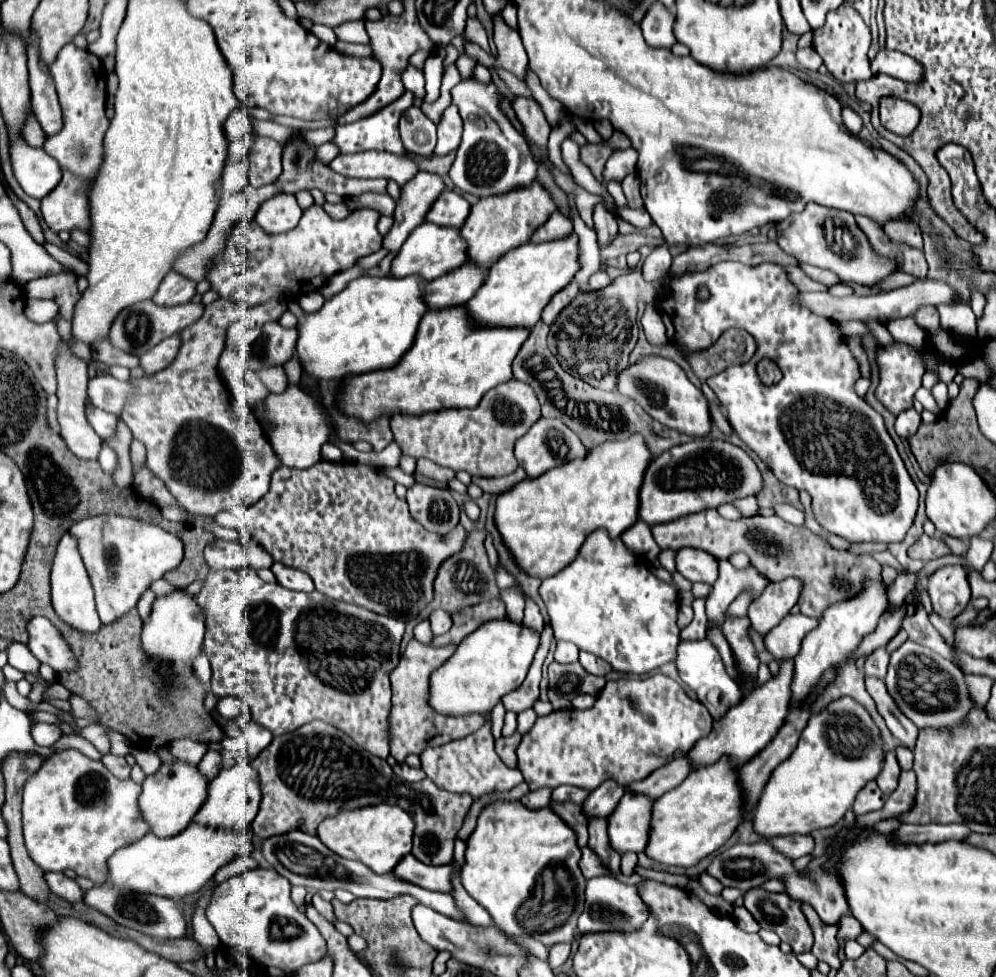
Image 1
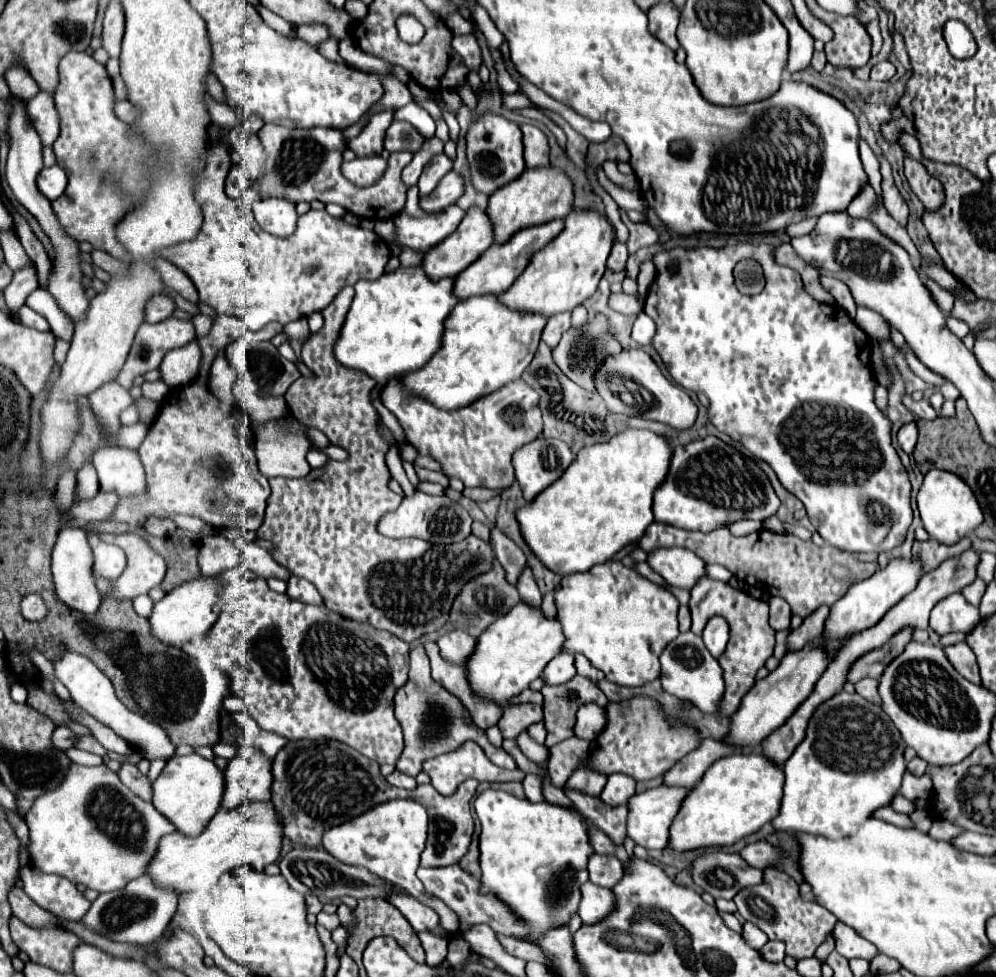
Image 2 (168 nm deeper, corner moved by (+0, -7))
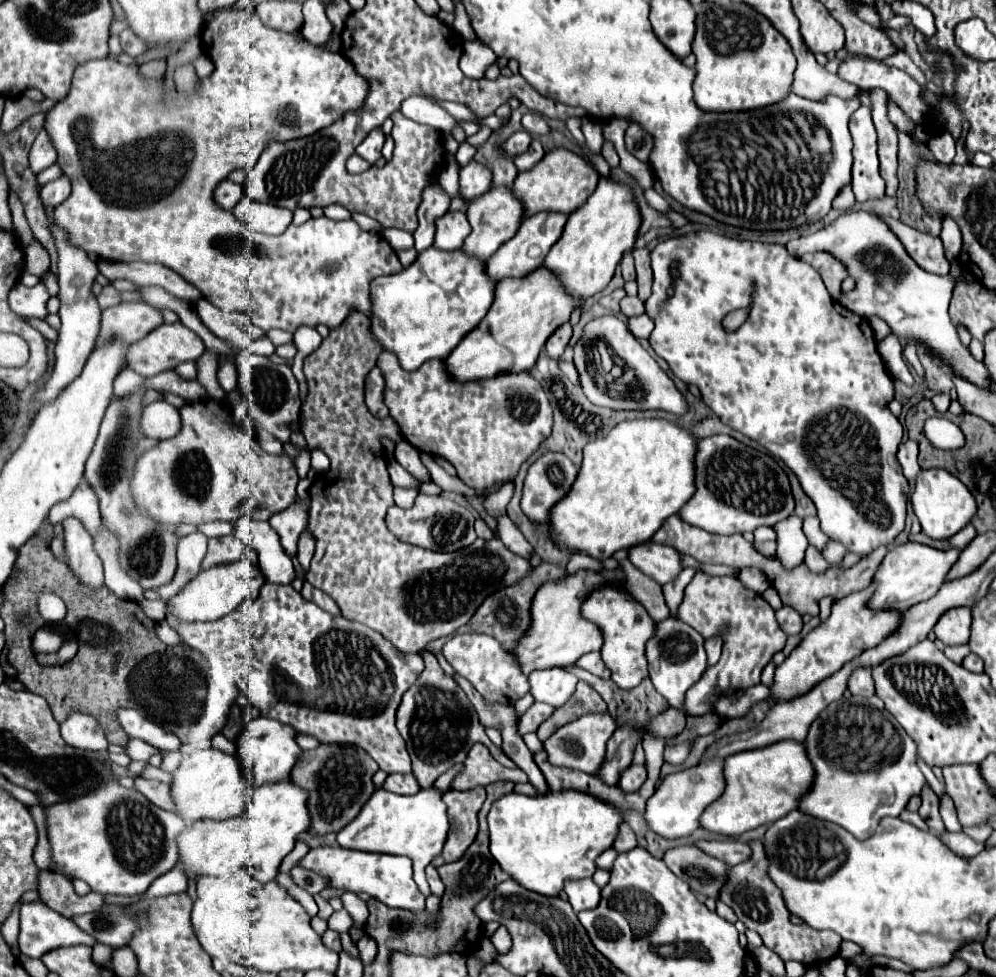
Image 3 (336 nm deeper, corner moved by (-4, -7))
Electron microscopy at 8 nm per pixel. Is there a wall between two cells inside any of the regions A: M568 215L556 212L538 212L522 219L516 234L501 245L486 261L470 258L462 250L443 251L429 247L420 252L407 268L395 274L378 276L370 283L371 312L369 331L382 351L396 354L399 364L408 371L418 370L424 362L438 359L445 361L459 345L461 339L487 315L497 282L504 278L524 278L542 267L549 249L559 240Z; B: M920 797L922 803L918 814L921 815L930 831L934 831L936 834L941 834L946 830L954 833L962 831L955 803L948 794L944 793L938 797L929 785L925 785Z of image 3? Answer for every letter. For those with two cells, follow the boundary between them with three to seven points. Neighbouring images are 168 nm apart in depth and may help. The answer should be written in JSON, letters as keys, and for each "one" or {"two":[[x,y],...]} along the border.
{"A":{"two":[[485,261],[484,272],[496,282]]},"B":{"two":[[940,797],[939,815],[946,829]]}}

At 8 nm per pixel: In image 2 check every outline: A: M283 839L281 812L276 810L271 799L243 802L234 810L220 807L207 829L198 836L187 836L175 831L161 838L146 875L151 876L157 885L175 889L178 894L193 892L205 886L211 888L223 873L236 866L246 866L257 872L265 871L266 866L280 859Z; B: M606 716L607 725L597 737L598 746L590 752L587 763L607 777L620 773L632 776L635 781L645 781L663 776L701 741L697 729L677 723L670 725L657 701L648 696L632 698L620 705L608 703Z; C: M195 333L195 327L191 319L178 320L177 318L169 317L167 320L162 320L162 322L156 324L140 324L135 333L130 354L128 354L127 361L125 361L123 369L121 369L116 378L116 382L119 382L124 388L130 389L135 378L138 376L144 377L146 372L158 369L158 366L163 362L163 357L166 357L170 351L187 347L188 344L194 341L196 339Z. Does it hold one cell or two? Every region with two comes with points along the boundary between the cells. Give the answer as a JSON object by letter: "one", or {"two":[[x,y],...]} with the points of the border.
{"A":"one","B":"one","C":"one"}

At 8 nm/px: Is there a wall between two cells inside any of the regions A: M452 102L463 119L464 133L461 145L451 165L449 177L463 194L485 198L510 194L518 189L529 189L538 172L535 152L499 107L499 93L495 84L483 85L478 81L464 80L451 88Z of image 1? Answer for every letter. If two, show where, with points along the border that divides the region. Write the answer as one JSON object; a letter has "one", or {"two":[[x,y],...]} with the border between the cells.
{"A":"one"}

